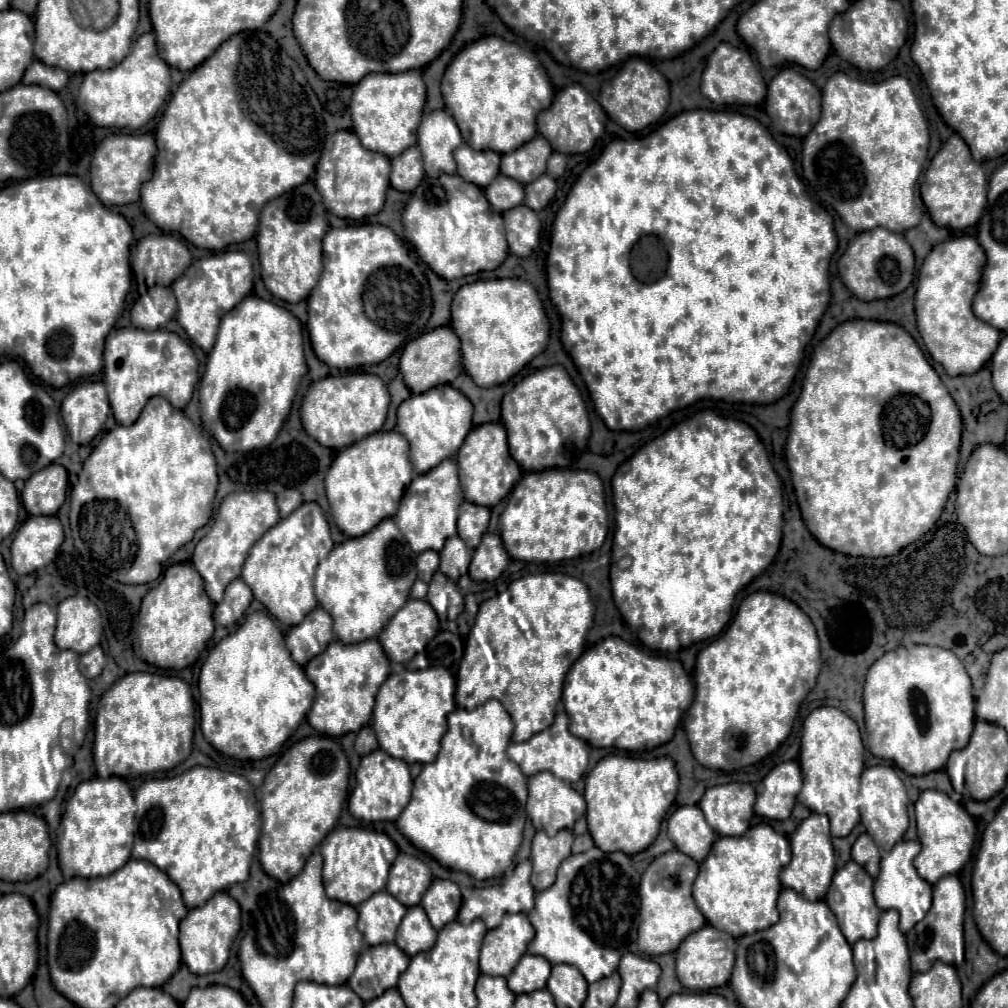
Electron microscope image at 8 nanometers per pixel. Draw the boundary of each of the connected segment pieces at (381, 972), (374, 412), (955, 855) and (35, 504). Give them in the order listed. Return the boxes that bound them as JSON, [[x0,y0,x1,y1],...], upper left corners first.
[[347,943,409,1003],[301,373,389,449],[913,791,976,885],[23,465,67,515]]

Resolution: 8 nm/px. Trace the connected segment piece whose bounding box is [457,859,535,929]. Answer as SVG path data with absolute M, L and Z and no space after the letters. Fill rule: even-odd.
M527 859L527 861L521 861L513 869L513 873L509 873L503 879L503 883L497 889L485 887L485 889L471 891L471 895L465 895L465 899L463 899L457 921L459 923L471 923L473 919L483 919L487 929L493 929L493 927L499 927L505 913L527 913L527 911L531 911L533 903L535 903L535 891L529 883L529 877L531 877L531 861Z

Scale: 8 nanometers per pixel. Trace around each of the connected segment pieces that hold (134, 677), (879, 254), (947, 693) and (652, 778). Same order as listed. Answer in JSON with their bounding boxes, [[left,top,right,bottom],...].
[[93,673,195,777],[837,227,915,301],[863,645,973,775],[585,755,679,855]]

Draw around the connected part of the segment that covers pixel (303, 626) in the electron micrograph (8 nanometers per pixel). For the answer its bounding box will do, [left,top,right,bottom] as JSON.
[285,607,333,665]

